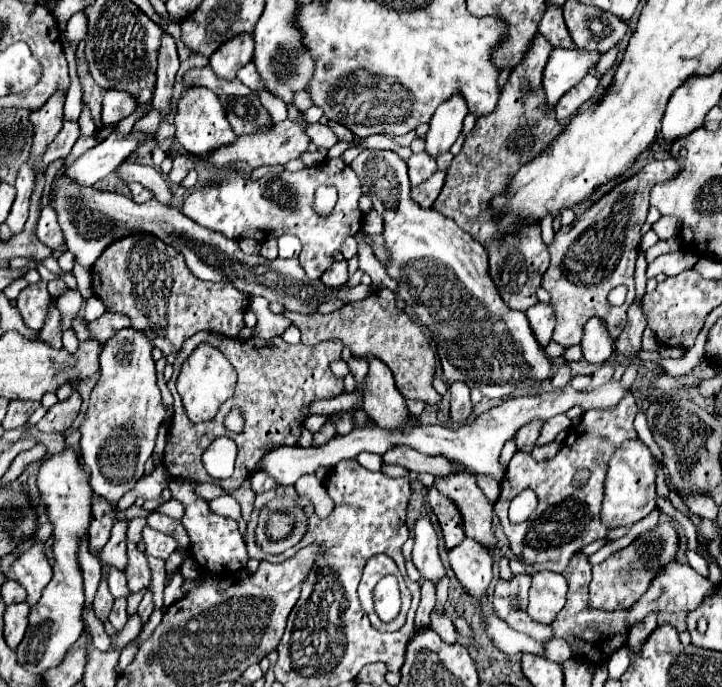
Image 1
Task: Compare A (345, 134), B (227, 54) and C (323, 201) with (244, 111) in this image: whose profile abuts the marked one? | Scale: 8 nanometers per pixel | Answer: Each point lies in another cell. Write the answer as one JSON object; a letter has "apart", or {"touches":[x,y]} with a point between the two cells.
{"A":"apart","B":{"touches":[218,76]},"C":"apart"}

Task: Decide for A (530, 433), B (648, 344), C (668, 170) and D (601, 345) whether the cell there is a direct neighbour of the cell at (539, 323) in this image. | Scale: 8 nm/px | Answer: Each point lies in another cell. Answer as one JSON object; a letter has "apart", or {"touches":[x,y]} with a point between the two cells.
{"A":"apart","B":"apart","C":{"touches":[555,320]},"D":"apart"}

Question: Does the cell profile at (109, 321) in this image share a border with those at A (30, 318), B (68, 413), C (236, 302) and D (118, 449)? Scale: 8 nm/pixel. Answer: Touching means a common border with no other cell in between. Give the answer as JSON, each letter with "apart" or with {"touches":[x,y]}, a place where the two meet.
{"A":"apart","B":"apart","C":{"touches":[123,314]},"D":{"touches":[117,332]}}

